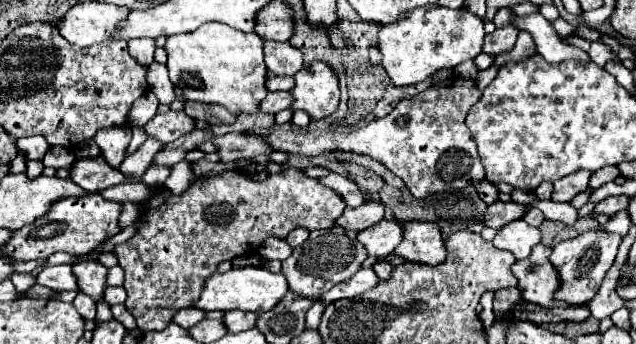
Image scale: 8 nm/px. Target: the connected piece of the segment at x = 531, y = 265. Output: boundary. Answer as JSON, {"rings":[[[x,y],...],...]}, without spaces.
{"rings":[[[538,244],[528,258],[516,260],[516,264],[512,266],[512,272],[518,278],[518,286],[524,290],[524,300],[544,306],[544,308],[588,306],[588,302],[586,304],[566,304],[554,298],[562,280],[558,276],[556,266],[550,262],[548,256],[550,256],[550,246]]]}

